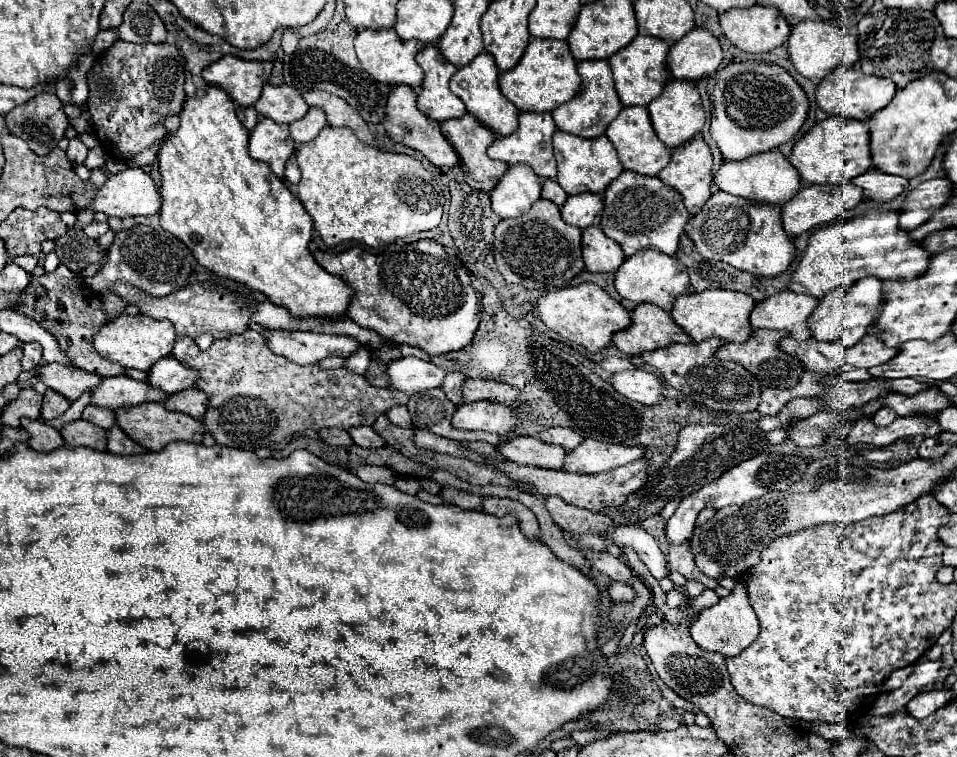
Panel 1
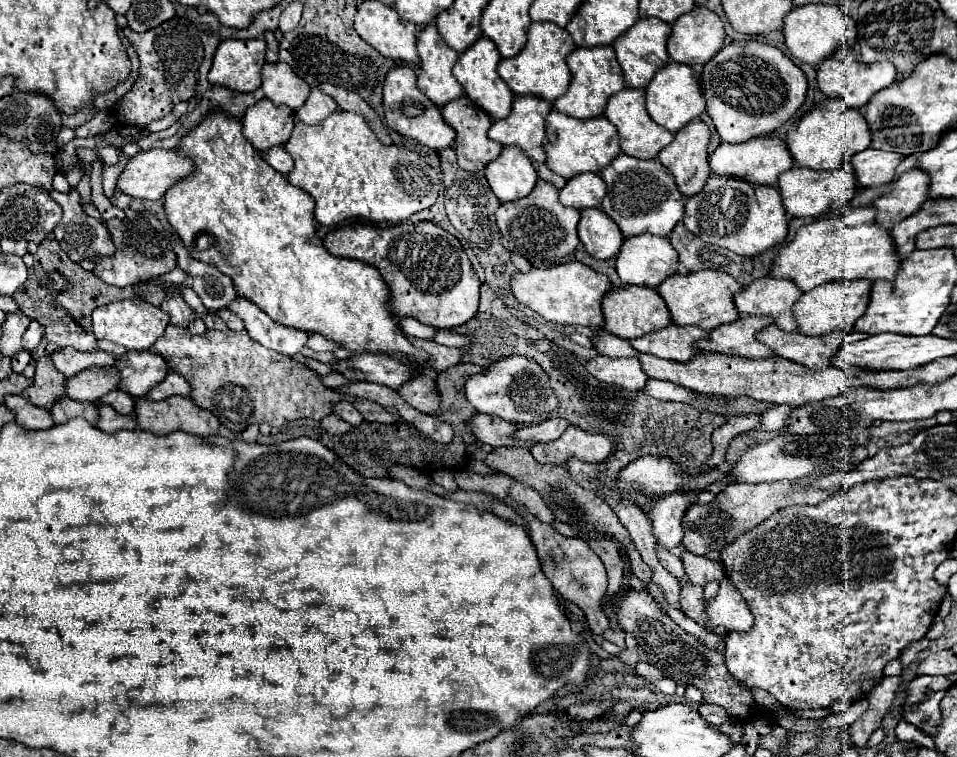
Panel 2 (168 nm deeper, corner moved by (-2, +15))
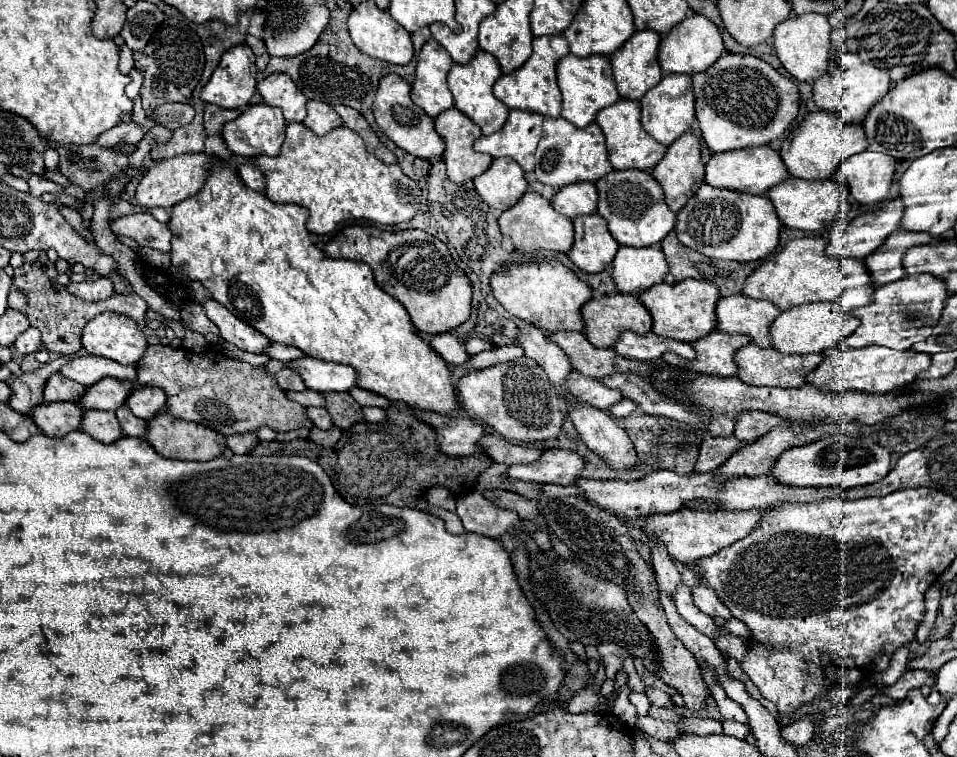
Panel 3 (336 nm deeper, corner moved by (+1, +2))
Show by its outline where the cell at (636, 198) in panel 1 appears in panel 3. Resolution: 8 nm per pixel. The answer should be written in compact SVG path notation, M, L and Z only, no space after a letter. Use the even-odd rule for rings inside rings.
M611 170L595 182L599 190L599 216L607 220L609 232L621 246L657 246L677 222L675 212L669 210L659 182L641 170Z

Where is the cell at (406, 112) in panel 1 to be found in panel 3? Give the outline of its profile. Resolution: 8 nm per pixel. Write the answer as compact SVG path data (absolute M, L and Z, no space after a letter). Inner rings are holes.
M397 74L383 76L377 88L377 94L375 94L375 102L373 102L375 122L389 140L393 140L399 148L407 150L409 154L425 158L425 160L441 158L445 152L445 144L441 142L441 136L437 134L433 120L425 114L425 110L413 104L409 92L411 92L411 86L401 76Z

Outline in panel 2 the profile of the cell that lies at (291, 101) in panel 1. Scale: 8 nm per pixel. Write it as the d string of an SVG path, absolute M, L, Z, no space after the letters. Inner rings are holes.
M278 61L262 67L262 91L272 103L298 111L310 93L310 85L300 79L288 63Z

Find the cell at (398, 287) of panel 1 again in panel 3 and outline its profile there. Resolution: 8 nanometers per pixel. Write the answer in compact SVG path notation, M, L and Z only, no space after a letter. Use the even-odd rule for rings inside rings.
M347 226L325 246L325 254L335 260L369 264L377 286L405 306L421 334L451 332L471 314L469 278L455 264L447 244L423 230L389 232L375 226Z

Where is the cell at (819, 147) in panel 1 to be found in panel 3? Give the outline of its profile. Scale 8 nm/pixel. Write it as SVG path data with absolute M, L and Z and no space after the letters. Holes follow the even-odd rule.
M821 110L805 116L793 134L785 138L779 154L791 176L803 180L827 180L835 174L837 166L845 162L845 158L851 158L863 150L867 150L867 138L861 124L845 124L835 114Z

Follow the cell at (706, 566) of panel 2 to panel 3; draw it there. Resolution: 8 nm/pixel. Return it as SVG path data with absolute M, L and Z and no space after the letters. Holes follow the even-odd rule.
M699 580L699 582L693 586L691 594L693 594L693 604L695 604L701 612L705 612L705 614L709 614L709 616L713 616L713 618L723 618L723 620L731 618L731 612L723 606L723 602L717 598L715 590L711 590L705 580Z

